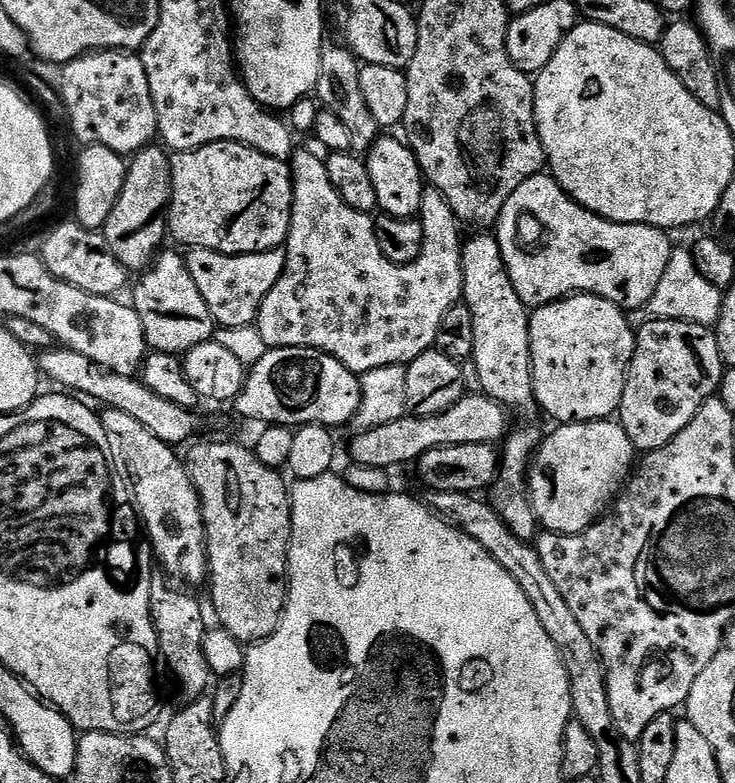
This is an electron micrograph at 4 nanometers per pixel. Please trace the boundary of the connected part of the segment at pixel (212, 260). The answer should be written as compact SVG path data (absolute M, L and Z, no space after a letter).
M283 247L272 248L268 252L251 252L250 254L222 254L205 248L188 248L186 252L190 278L198 286L198 294L206 298L210 314L216 319L220 328L255 325L256 315L260 313L262 302L274 282L282 278L286 266L286 251Z

